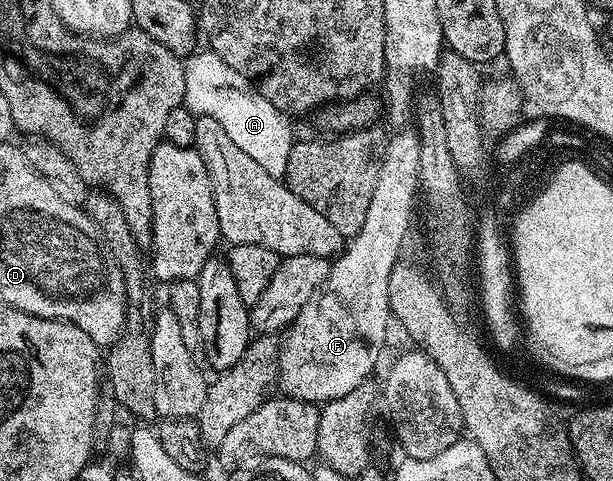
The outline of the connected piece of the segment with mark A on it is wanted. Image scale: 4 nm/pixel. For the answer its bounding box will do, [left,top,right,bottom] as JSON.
[184,52,295,179]

